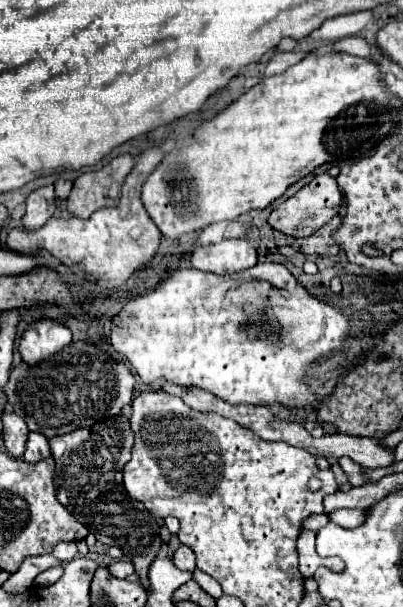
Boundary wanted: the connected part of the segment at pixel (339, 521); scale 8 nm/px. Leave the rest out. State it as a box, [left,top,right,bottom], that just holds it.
[329,509,365,529]

